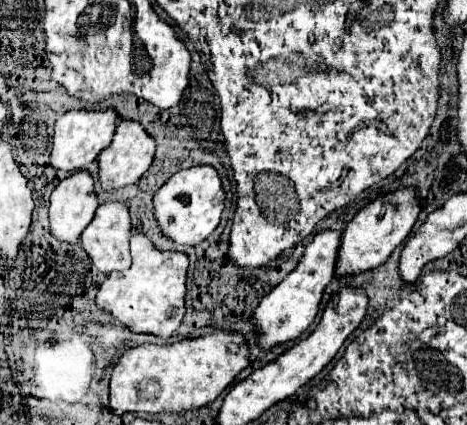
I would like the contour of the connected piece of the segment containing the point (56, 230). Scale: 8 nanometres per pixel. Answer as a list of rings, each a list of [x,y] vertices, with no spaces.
[[[87,171],[71,173],[63,179],[49,201],[49,231],[63,243],[77,243],[81,231],[91,223],[99,207],[93,179]]]

